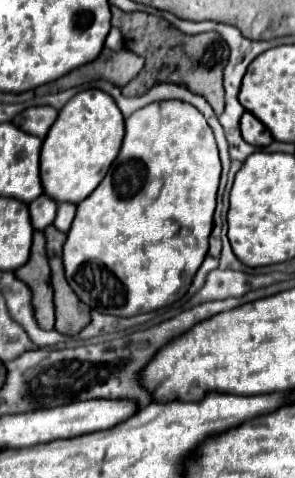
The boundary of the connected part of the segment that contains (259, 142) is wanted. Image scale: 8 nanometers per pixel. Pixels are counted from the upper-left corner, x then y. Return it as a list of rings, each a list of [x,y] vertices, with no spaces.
[[[244,112],[240,120],[240,130],[242,130],[242,138],[256,148],[266,148],[272,142],[272,134],[252,112]]]

